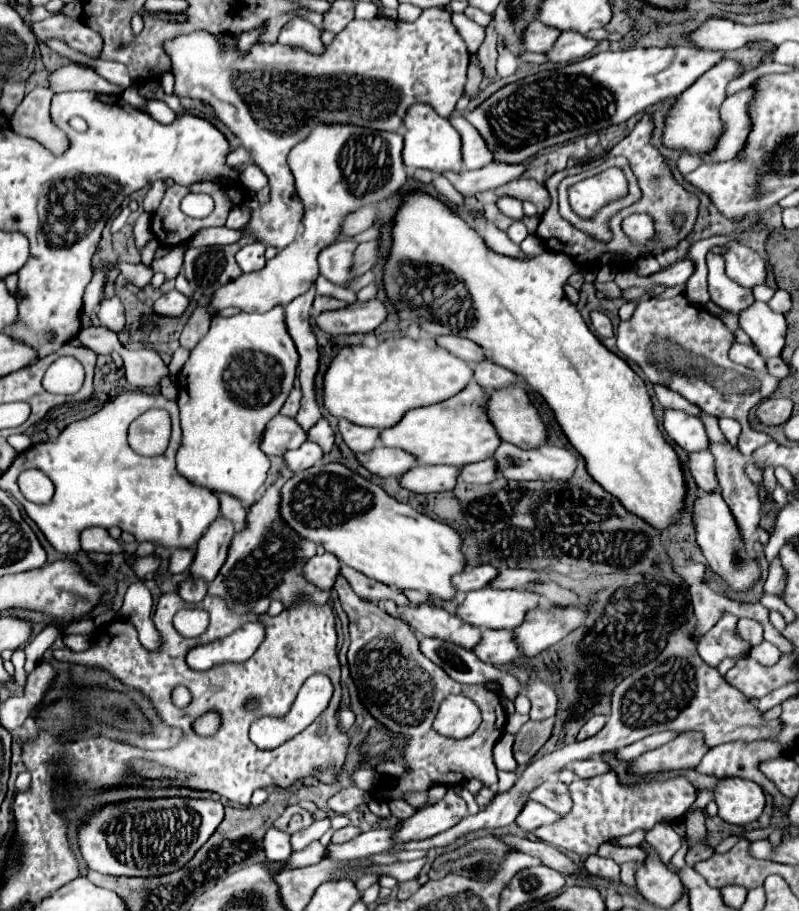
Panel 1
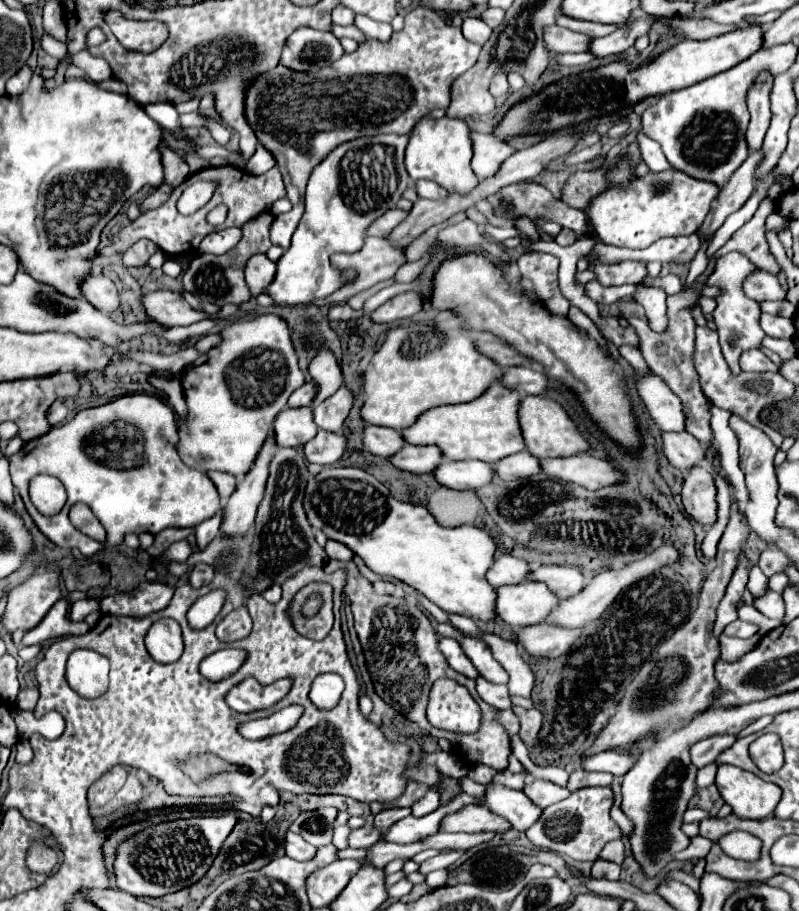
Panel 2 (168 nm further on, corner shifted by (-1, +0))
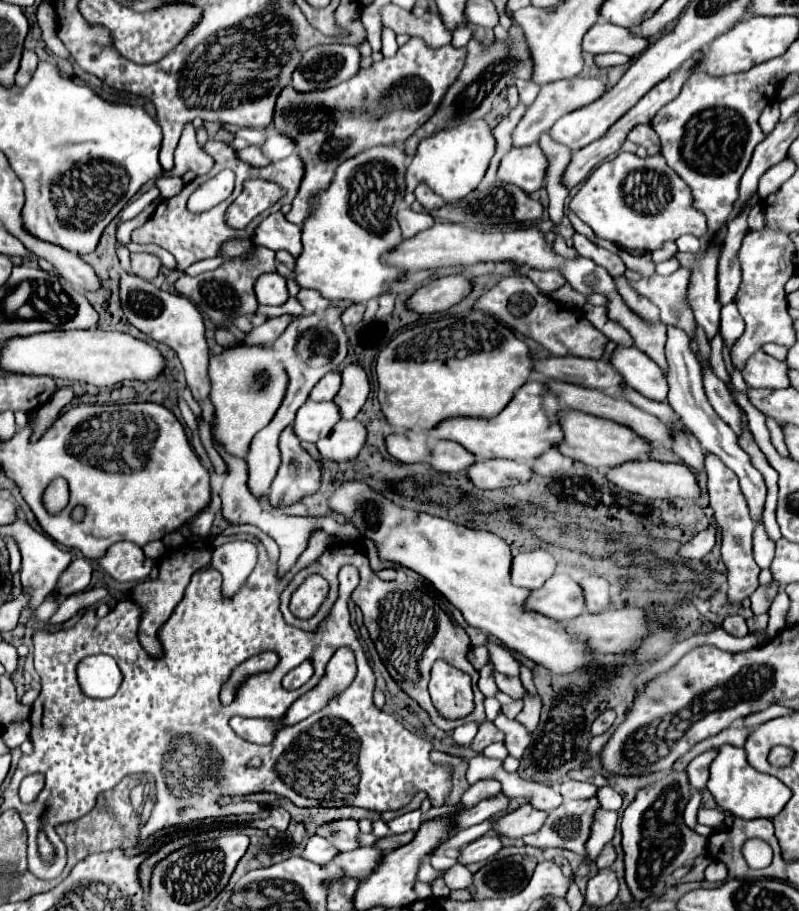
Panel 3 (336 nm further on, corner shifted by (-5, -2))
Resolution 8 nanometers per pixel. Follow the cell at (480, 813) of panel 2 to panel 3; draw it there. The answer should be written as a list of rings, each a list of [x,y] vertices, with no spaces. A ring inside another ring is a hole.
[[[526,804],[518,810],[514,810],[512,814],[504,816],[502,820],[498,820],[494,824],[494,830],[500,836],[508,836],[508,838],[522,838],[526,834],[532,834],[536,830],[540,830],[540,826],[544,826],[544,818],[548,818],[548,812],[540,812],[534,806]]]

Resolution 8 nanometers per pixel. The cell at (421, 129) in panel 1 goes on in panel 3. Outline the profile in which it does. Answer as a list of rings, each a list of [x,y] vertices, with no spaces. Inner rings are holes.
[[[484,118],[476,122],[462,122],[452,130],[442,130],[420,142],[418,152],[406,172],[406,190],[412,192],[420,182],[426,182],[446,202],[460,200],[478,188],[488,170],[490,158],[494,156],[494,150],[496,140]]]

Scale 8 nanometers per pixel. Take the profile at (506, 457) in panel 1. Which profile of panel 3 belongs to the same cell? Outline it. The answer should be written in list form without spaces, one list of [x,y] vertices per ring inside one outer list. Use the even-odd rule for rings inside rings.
[[[640,460],[640,462],[626,462],[622,466],[612,468],[608,474],[608,480],[614,482],[620,488],[626,488],[630,492],[648,496],[648,498],[684,498],[684,500],[698,500],[702,490],[698,486],[696,474],[682,464],[666,464],[658,460]]]

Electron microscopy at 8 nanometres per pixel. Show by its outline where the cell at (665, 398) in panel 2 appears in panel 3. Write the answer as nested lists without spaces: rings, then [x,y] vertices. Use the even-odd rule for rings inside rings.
[[[616,346],[616,350],[610,354],[610,364],[626,378],[626,384],[646,398],[652,400],[664,400],[668,394],[668,384],[666,378],[648,358],[642,350],[636,348],[626,348],[626,346]]]

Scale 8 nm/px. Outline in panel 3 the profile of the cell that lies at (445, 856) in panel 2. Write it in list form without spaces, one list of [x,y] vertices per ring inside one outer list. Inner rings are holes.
[[[482,836],[474,842],[470,842],[468,846],[462,848],[462,856],[460,856],[460,864],[470,864],[470,862],[482,862],[488,860],[492,856],[496,856],[502,848],[500,838],[496,836]]]

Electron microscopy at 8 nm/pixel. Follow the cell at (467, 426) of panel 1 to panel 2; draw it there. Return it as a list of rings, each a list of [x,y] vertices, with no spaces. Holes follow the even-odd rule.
[[[492,384],[484,396],[470,400],[468,404],[448,404],[440,408],[430,408],[416,420],[416,424],[404,428],[400,434],[408,444],[416,446],[438,446],[446,460],[482,460],[498,462],[510,454],[524,450],[524,440],[518,426],[516,408],[520,404],[520,394],[508,390],[502,384]]]

